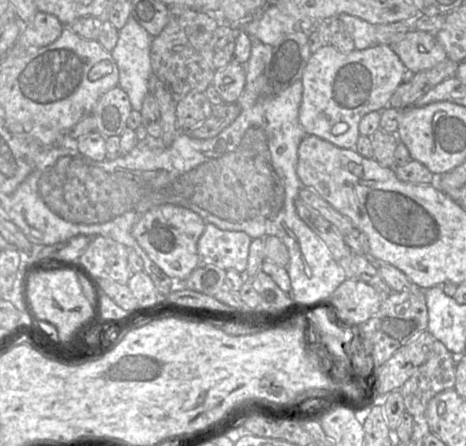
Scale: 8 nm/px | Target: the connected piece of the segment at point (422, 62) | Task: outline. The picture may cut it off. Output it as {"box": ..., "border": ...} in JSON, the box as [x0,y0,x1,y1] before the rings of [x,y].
{"box":[389,30,447,73],"border":[[[411,30],[403,39],[389,46],[399,56],[406,69],[412,73],[431,69],[447,58],[436,35],[420,30]]]}

